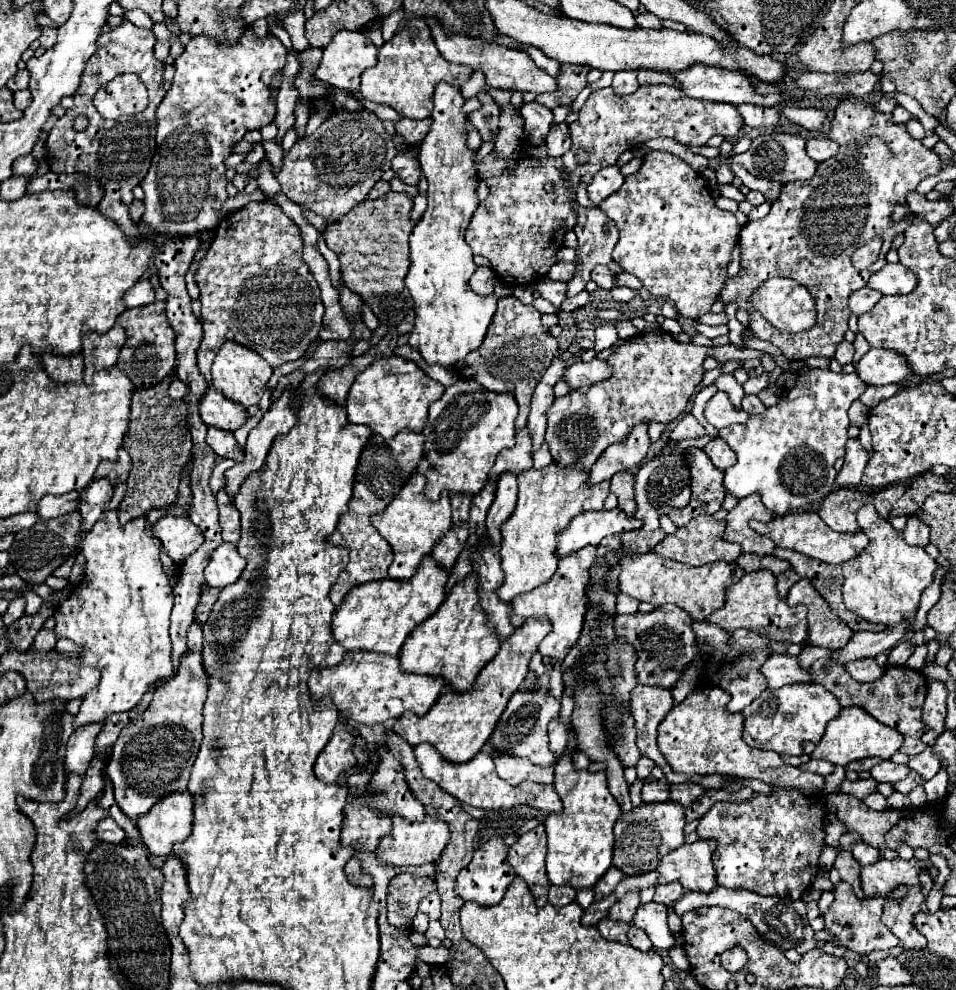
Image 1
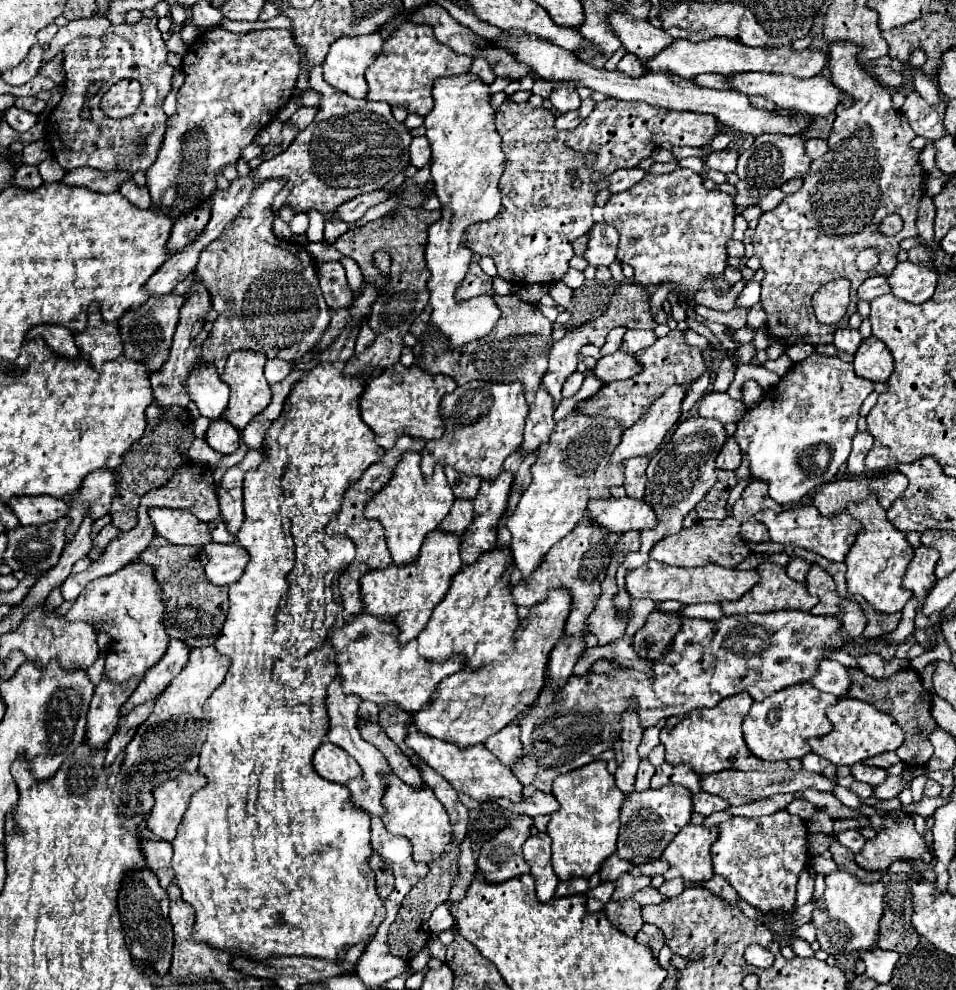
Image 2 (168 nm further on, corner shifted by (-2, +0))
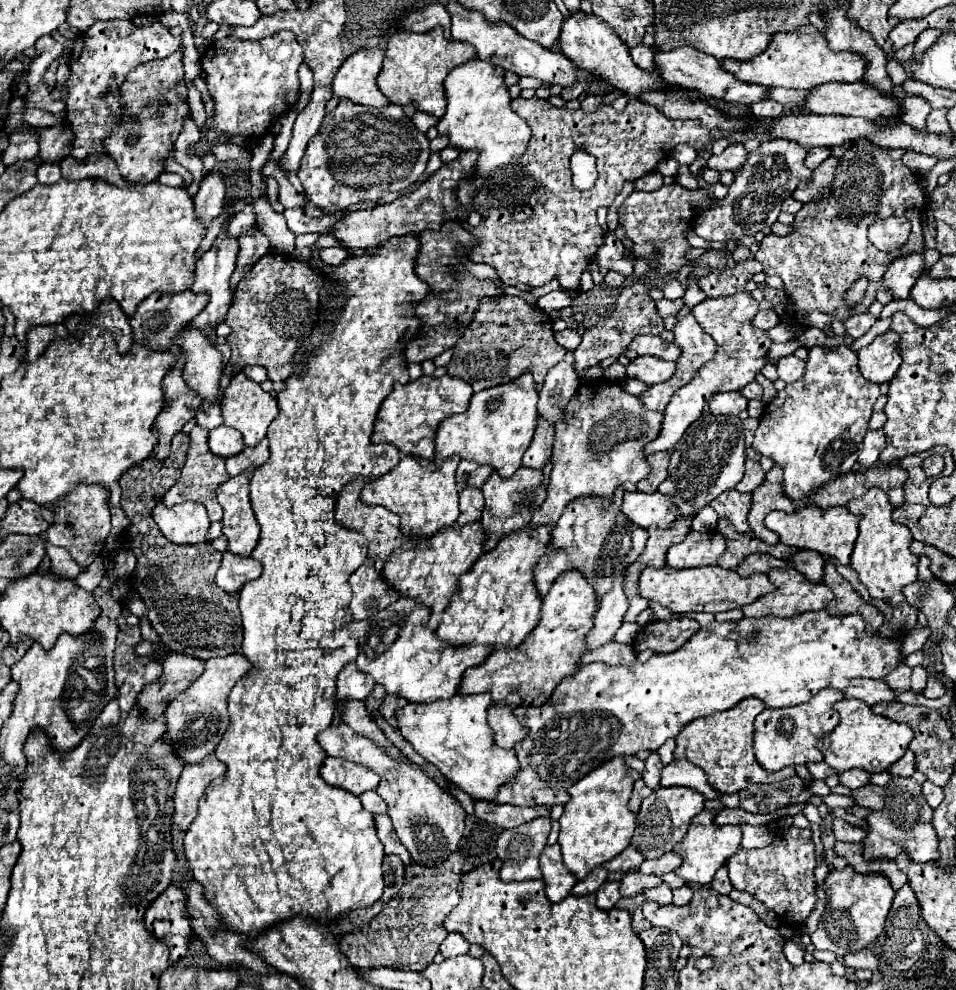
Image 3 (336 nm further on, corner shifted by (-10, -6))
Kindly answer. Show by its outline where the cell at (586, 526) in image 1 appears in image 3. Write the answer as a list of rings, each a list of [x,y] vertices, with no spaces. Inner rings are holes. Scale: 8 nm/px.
[[[624,491],[624,503],[620,509],[628,521],[638,527],[656,525],[660,529],[668,529],[676,519],[676,505],[660,495],[660,493],[640,493],[640,491]]]

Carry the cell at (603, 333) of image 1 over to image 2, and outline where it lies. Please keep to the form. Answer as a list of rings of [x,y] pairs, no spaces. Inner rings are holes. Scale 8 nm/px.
[[[616,327],[616,329],[612,329],[612,333],[608,333],[606,345],[602,347],[602,355],[608,355],[608,353],[614,353],[614,351],[618,351],[618,349],[622,347],[624,333],[626,333],[626,329],[624,329],[624,327]]]

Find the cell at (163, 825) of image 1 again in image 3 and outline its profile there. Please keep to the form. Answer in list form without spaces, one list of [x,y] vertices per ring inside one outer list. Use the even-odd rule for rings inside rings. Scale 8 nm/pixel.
[[[210,755],[210,759],[204,759],[204,763],[184,767],[174,791],[174,815],[172,815],[172,823],[180,831],[186,831],[194,821],[202,791],[212,783],[212,779],[222,777],[224,771],[226,771],[224,765],[214,755]]]

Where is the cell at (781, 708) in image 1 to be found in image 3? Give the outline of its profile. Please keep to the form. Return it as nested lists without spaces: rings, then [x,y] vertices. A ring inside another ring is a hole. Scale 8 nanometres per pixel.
[[[818,691],[808,703],[796,707],[766,707],[754,721],[754,755],[758,763],[766,771],[778,771],[788,765],[806,765],[808,761],[822,761],[822,753],[816,749],[816,741],[836,729],[840,717],[834,711],[834,703],[840,699],[844,699],[842,691]]]

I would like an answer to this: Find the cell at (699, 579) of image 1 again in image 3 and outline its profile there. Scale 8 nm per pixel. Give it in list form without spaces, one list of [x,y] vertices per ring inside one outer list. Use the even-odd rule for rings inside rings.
[[[694,567],[694,569],[644,569],[640,573],[638,581],[638,595],[656,601],[662,607],[668,607],[676,613],[692,613],[692,611],[704,611],[704,613],[720,613],[730,611],[740,605],[754,603],[760,595],[772,593],[776,587],[770,583],[766,575],[750,575],[740,577],[736,571],[728,571],[722,567]]]

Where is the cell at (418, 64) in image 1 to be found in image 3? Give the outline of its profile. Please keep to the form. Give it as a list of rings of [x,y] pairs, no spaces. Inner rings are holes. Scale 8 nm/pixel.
[[[434,27],[426,33],[396,33],[386,45],[386,59],[382,71],[376,79],[378,89],[394,105],[414,105],[418,111],[430,113],[434,117],[444,115],[444,79],[446,75],[468,61],[476,59],[476,51],[460,41],[444,39],[442,27]]]

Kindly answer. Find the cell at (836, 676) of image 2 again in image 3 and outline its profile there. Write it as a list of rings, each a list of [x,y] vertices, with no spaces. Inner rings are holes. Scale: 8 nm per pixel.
[[[854,679],[854,685],[844,693],[848,699],[860,699],[866,705],[894,701],[894,691],[882,679]]]

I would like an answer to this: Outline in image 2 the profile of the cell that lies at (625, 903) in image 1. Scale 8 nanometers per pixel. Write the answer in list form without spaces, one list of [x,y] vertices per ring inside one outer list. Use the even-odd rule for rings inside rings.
[[[624,873],[616,881],[616,889],[614,889],[612,899],[614,901],[632,899],[636,891],[640,891],[642,887],[648,887],[648,885],[650,885],[650,877],[632,877],[630,873]]]

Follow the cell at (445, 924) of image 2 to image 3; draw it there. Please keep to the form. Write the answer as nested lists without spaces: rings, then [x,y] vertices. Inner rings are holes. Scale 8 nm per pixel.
[[[456,931],[454,933],[448,933],[448,937],[440,945],[440,953],[444,957],[464,955],[464,953],[468,953],[468,941],[460,933],[456,933]]]

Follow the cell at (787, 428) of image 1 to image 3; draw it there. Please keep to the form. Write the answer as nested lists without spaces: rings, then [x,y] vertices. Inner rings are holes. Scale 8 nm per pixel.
[[[846,345],[836,351],[812,347],[806,359],[804,377],[788,383],[786,389],[766,405],[754,433],[752,449],[782,467],[784,493],[792,501],[798,501],[852,469],[858,461],[872,405],[878,395],[878,385],[868,383],[862,377],[858,357]]]

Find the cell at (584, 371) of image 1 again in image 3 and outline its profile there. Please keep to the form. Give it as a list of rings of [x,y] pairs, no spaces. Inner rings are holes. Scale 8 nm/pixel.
[[[636,357],[626,365],[626,377],[654,385],[670,379],[674,369],[676,363],[672,361],[662,361],[656,357]]]

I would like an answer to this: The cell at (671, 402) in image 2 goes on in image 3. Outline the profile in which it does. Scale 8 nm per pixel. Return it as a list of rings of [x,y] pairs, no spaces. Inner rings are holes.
[[[748,293],[720,297],[720,299],[704,299],[702,303],[698,303],[692,309],[692,315],[700,323],[700,327],[708,335],[712,335],[712,339],[718,343],[718,351],[712,361],[708,361],[684,387],[680,387],[672,395],[672,399],[664,411],[662,429],[652,443],[646,443],[644,457],[658,453],[658,451],[670,451],[678,443],[678,439],[684,435],[684,431],[702,415],[704,405],[710,397],[714,397],[716,393],[722,393],[722,391],[738,391],[744,385],[748,385],[750,381],[754,381],[754,375],[760,373],[760,369],[768,363],[766,351],[772,345],[772,341],[766,337],[764,331],[754,329],[750,325],[752,315],[756,315],[756,313],[758,313],[758,303]]]

